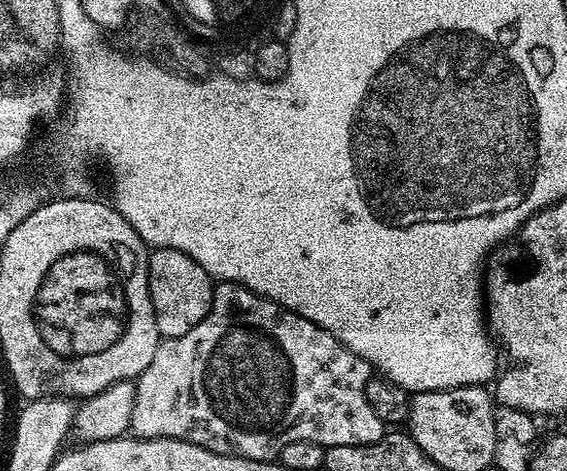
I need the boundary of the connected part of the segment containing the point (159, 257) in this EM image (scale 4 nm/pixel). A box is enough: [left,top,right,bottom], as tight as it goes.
[149,248,214,340]

